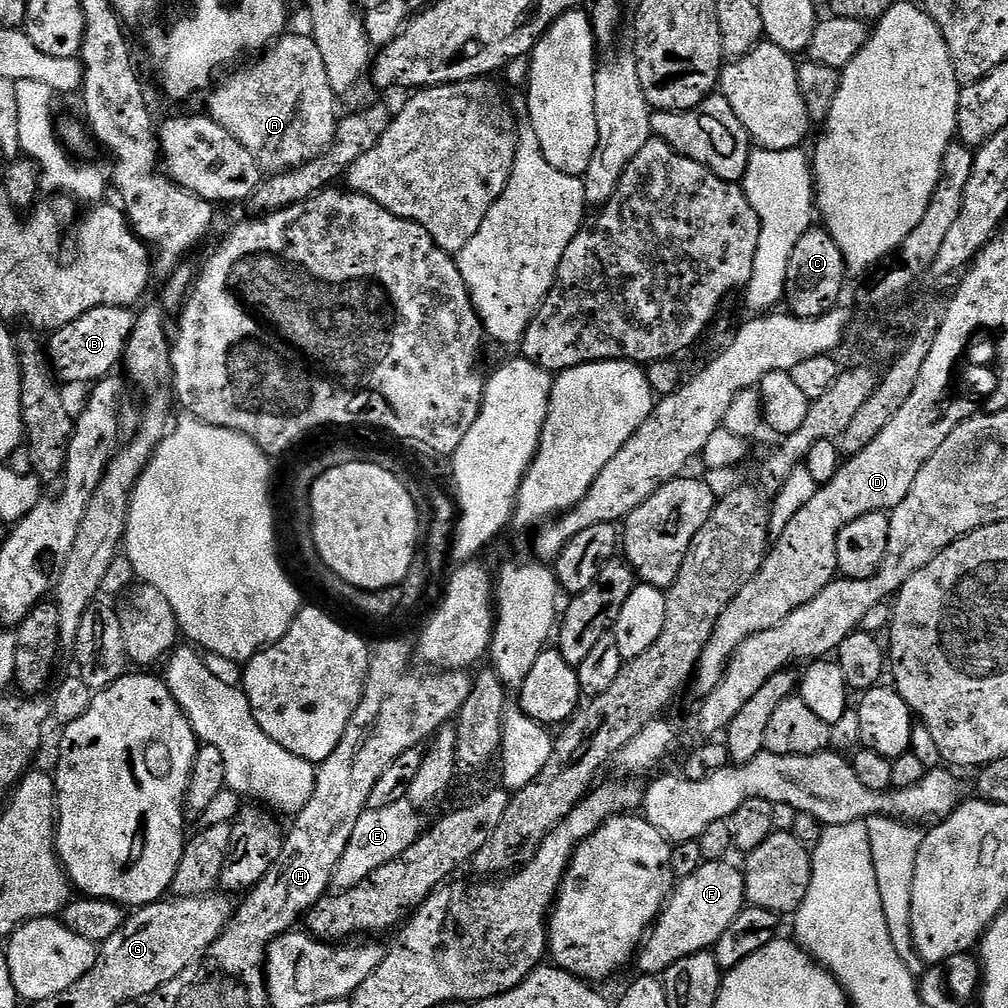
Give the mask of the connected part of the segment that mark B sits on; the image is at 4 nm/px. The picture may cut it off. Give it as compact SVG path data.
M95 307L82 314L82 318L75 319L62 328L58 328L49 335L46 342L46 355L53 369L53 375L63 385L95 383L97 380L107 379L115 367L123 361L125 347L129 336L133 332L135 313L131 309L122 307Z

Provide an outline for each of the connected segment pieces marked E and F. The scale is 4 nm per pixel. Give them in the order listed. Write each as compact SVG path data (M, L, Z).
M403 803L391 804L382 810L368 808L358 818L354 825L354 832L350 834L350 842L346 842L346 852L342 858L338 858L338 866L332 875L331 887L333 889L348 892L358 882L362 882L374 870L386 866L386 862L397 860L414 842L419 840L422 835L420 820L416 816L408 816L404 820Z
M724 860L703 862L673 887L664 902L664 908L634 957L635 967L640 967L643 975L659 977L667 968L674 966L674 962L690 954L715 949L718 938L722 938L730 922L734 922L734 918L738 918L738 914L746 907L744 873L737 865L735 868L728 863Z

